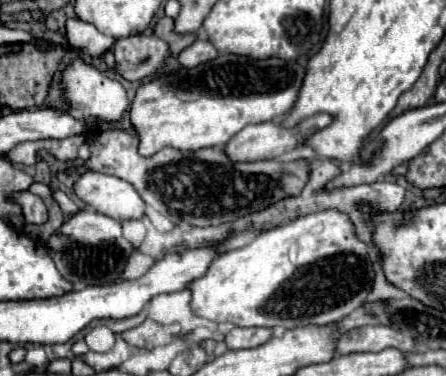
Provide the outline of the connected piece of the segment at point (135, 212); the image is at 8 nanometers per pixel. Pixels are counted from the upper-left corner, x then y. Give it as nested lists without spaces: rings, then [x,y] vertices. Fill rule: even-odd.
[[[87,170],[79,174],[73,190],[87,206],[119,222],[141,218],[145,214],[145,202],[141,196],[135,192],[135,188],[131,188],[131,184],[119,180],[117,176]]]

